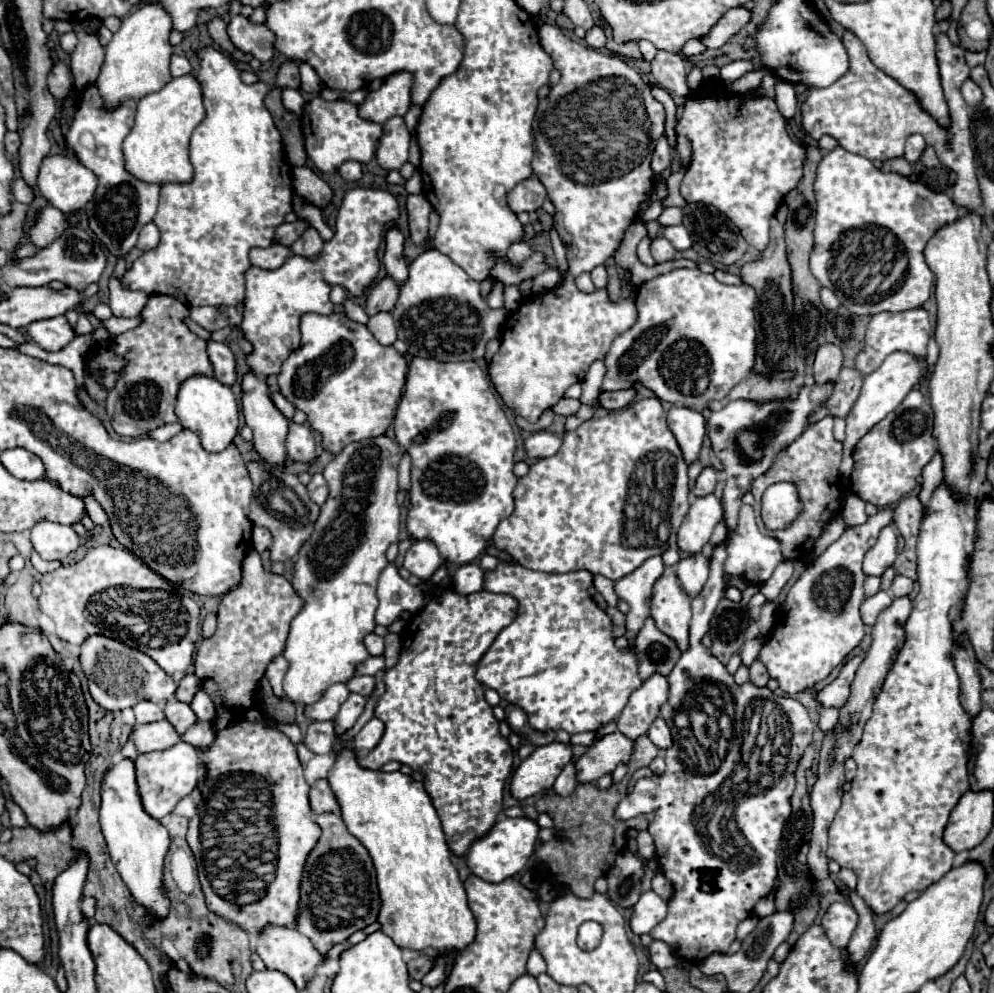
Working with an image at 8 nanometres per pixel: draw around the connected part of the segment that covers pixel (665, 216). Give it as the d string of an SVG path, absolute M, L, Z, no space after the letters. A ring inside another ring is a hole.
M664 208L660 214L658 222L662 226L672 226L672 224L682 224L682 208Z

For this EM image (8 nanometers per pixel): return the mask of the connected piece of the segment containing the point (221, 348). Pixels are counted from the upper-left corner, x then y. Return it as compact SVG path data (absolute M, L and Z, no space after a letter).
M208 340L208 358L214 366L214 378L226 386L232 386L236 380L236 362L230 348L222 342Z

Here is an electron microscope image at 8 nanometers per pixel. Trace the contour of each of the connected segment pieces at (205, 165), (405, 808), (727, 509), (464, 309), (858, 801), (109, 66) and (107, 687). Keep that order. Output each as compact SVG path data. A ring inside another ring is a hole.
M204 46L198 50L198 60L200 60L200 70L196 72L196 80L198 84L202 84L202 98L204 98L204 108L206 108L206 118L198 124L198 128L194 130L192 138L190 138L190 162L194 164L194 180L190 184L168 184L160 190L160 204L158 204L158 212L154 216L154 224L160 230L160 244L154 250L144 252L134 264L132 268L126 272L126 276L122 278L122 282L126 282L128 288L132 290L144 290L150 296L154 294L168 294L178 298L182 304L186 304L188 308L192 306L238 306L244 300L244 274L250 268L250 260L248 260L248 252L254 246L272 246L272 238L274 238L274 228L280 226L284 222L284 216L288 212L292 212L292 166L288 164L288 160L284 158L284 150L282 150L282 136L274 126L274 120L268 112L268 108L264 106L264 96L268 94L268 86L266 84L254 84L254 86L246 86L240 80L240 70L234 66L234 62L222 54L218 48L214 46Z
M344 746L338 754L334 754L334 764L328 772L328 782L340 804L342 820L348 832L354 834L366 846L374 860L382 900L382 908L378 914L382 932L386 932L386 936L390 936L400 948L412 948L418 952L426 948L460 952L462 948L466 948L474 940L476 922L466 902L464 884L450 860L450 850L446 846L440 818L436 814L436 808L432 806L430 794L426 792L424 784L402 772L362 768L356 760L356 752L350 746Z
M832 382L830 384L814 384L814 386L802 386L800 394L792 400L772 400L772 402L756 402L756 400L734 400L728 402L722 410L712 412L708 420L708 436L712 440L712 450L718 456L718 460L724 466L726 472L726 488L724 488L724 514L726 524L730 530L736 528L738 522L738 508L742 506L742 496L750 492L752 482L770 468L774 456L782 452L782 448L788 448L808 426L812 414L830 398L832 394ZM754 428L754 458L748 458L742 454L740 448L740 432Z
M428 250L410 264L410 278L400 290L392 316L398 338L408 344L410 354L438 362L482 358L486 342L500 334L506 320L504 310L488 308L486 300L480 296L480 284L438 250Z
M942 484L934 494L932 494L932 500L926 508L926 518L920 526L920 536L918 536L918 546L916 546L916 552L918 552L918 584L920 584L920 592L918 596L914 598L914 610L906 622L906 642L892 666L892 670L888 672L886 680L884 680L884 686L882 686L882 692L876 696L876 702L874 702L874 712L870 716L870 720L866 722L864 726L864 734L862 734L862 740L860 744L854 748L852 752L852 758L856 760L856 766L858 766L858 772L852 780L852 788L848 792L844 792L842 796L842 806L840 810L836 812L834 816L834 822L830 826L830 832L828 832L828 858L830 860L836 860L842 868L850 868L856 876L858 876L858 886L856 886L856 892L860 898L864 898L864 902L870 906L870 910L878 916L890 912L908 892L912 890L926 890L930 884L938 882L950 868L952 868L952 860L954 860L954 852L942 842L942 832L946 828L946 822L948 822L948 816L952 812L952 808L958 804L958 800L962 798L964 792L968 792L968 768L966 768L966 762L968 762L968 756L970 756L970 716L966 714L966 710L962 708L958 696L960 696L960 682L958 682L958 674L954 670L954 662L952 662L952 652L956 648L954 644L954 638L952 638L952 624L950 624L950 618L948 618L948 610L954 602L954 598L960 594L960 582L962 578L966 578L968 574L968 556L966 556L966 550L964 550L964 526L962 526L962 520L968 516L966 514L968 506L964 500L954 500L948 486ZM878 876L880 882L878 882L878 888L872 890L870 888L870 882L872 878Z
M160 4L142 6L134 14L122 20L120 30L106 46L106 58L100 76L94 82L106 110L114 110L126 100L138 102L142 100L142 96L158 92L172 80L170 76L172 46L168 42L170 32L172 32L172 20Z
M88 636L80 646L80 666L88 678L88 690L96 704L114 712L132 708L140 700L166 702L176 692L176 682L150 656L106 636Z

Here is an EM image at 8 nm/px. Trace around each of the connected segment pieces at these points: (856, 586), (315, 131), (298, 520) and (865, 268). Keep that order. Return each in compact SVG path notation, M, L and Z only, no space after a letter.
M882 508L868 522L846 528L844 534L816 558L790 588L786 602L778 608L774 630L760 650L758 660L768 668L770 678L776 678L780 690L798 694L826 680L864 638L860 604L864 602L864 572L862 558L876 544L882 528L894 522L894 510Z
M320 96L310 100L302 112L302 134L308 158L320 172L336 172L340 164L346 160L356 160L360 164L368 164L374 154L378 140L382 136L382 126L376 122L362 120L356 112L356 104L352 102L328 102Z
M246 462L246 468L248 468L252 484L254 484L250 520L256 526L264 526L272 532L272 536L274 536L274 544L270 548L272 562L276 562L276 560L286 562L288 558L296 556L298 550L302 548L302 544L310 538L314 522L320 514L320 506L308 498L306 486L300 484L298 476L280 472L278 468L266 466L260 462Z
M836 146L818 164L816 170L816 226L814 226L814 250L810 256L810 268L818 282L838 296L854 314L878 314L884 310L902 312L920 308L934 286L934 274L924 262L924 246L934 232L958 218L956 204L942 192L934 192L920 182L910 182L900 174L884 174L874 164L858 154Z

